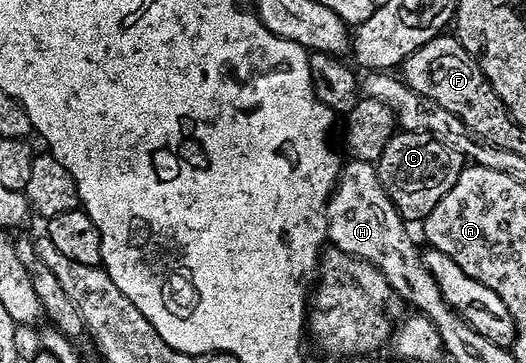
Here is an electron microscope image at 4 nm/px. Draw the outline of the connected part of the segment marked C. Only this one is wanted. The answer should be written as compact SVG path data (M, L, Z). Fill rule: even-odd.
M393 132L390 143L375 162L376 174L394 207L405 222L423 222L438 207L438 199L458 183L458 175L466 167L466 159L458 151L446 147L438 139L425 133Z

